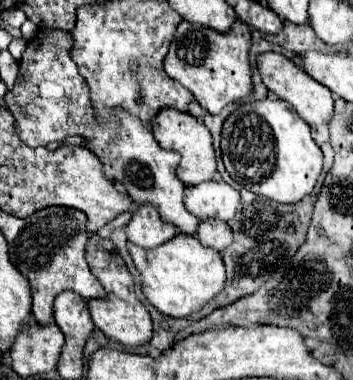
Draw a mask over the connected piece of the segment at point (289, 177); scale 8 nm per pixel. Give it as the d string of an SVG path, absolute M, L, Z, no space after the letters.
M266 96L256 102L240 104L222 124L222 162L226 172L246 190L266 196L276 202L294 204L312 192L320 172L322 172L322 150L310 136L310 126L280 98Z

